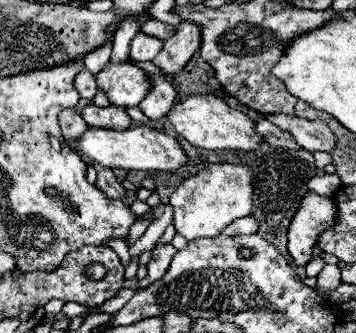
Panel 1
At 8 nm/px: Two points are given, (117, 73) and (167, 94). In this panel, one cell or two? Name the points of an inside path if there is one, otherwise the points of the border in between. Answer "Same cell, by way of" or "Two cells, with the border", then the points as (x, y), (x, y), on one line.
Two cells, with the border (138, 106), (138, 104), (142, 102), (142, 100), (146, 97), (146, 94), (148, 93), (150, 87), (149, 75)

